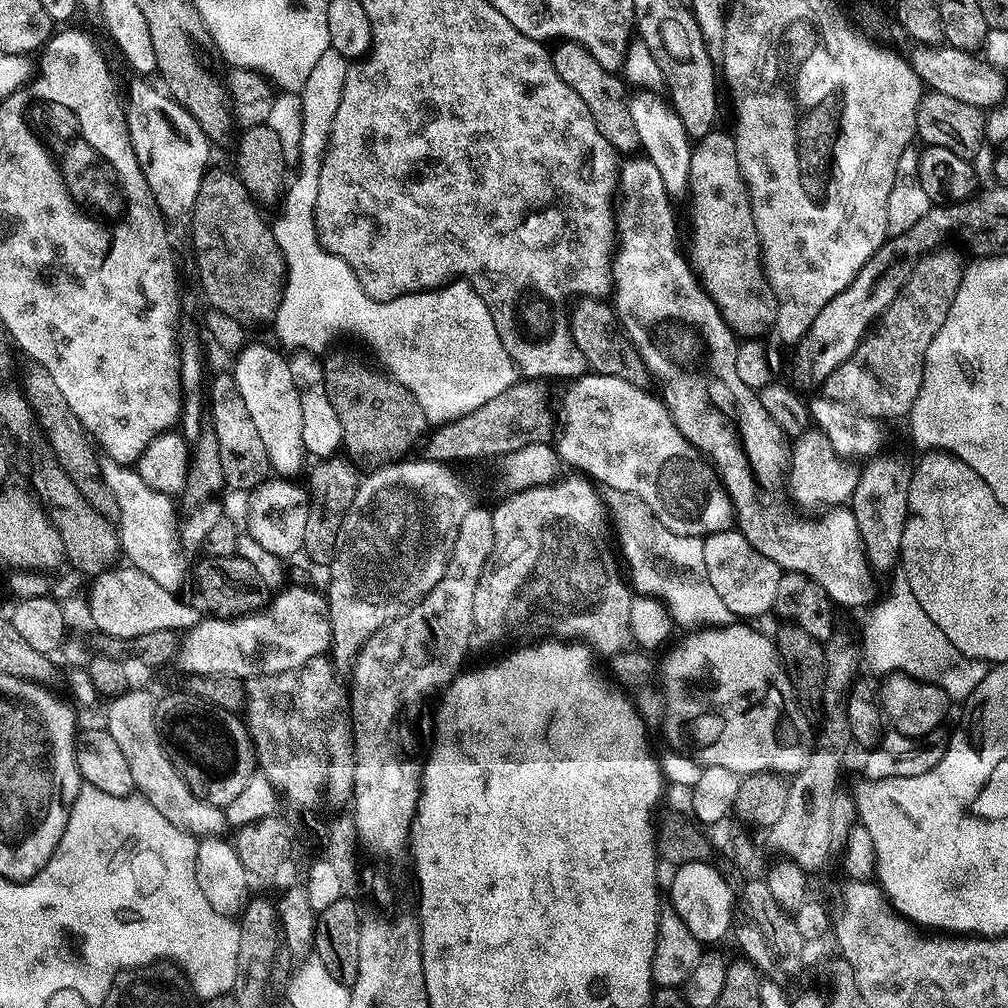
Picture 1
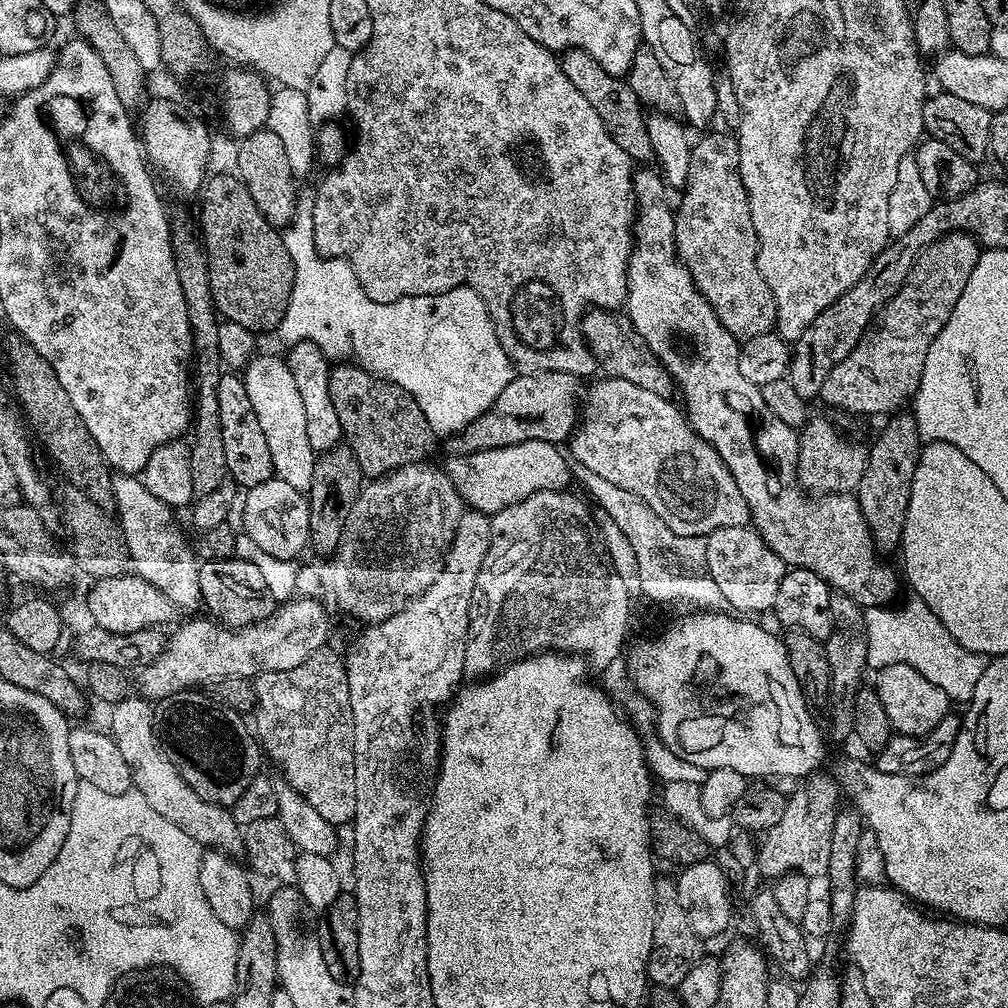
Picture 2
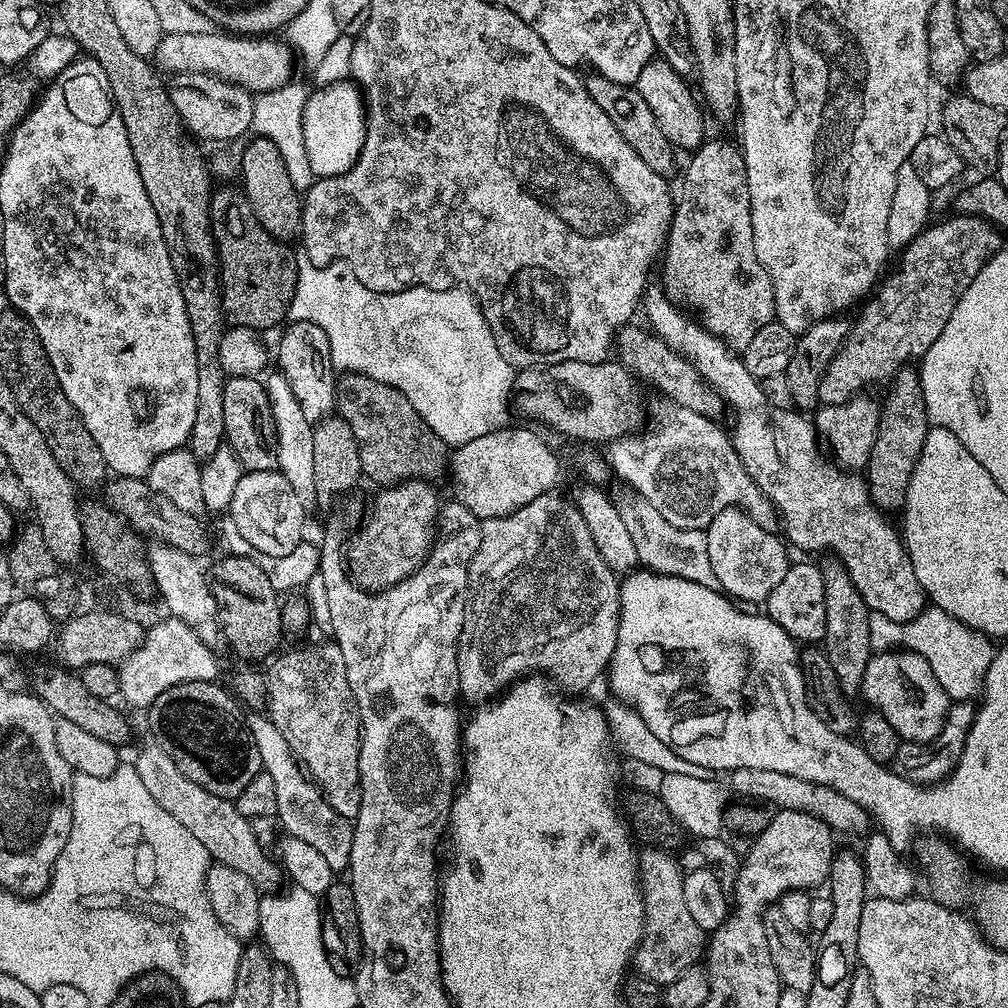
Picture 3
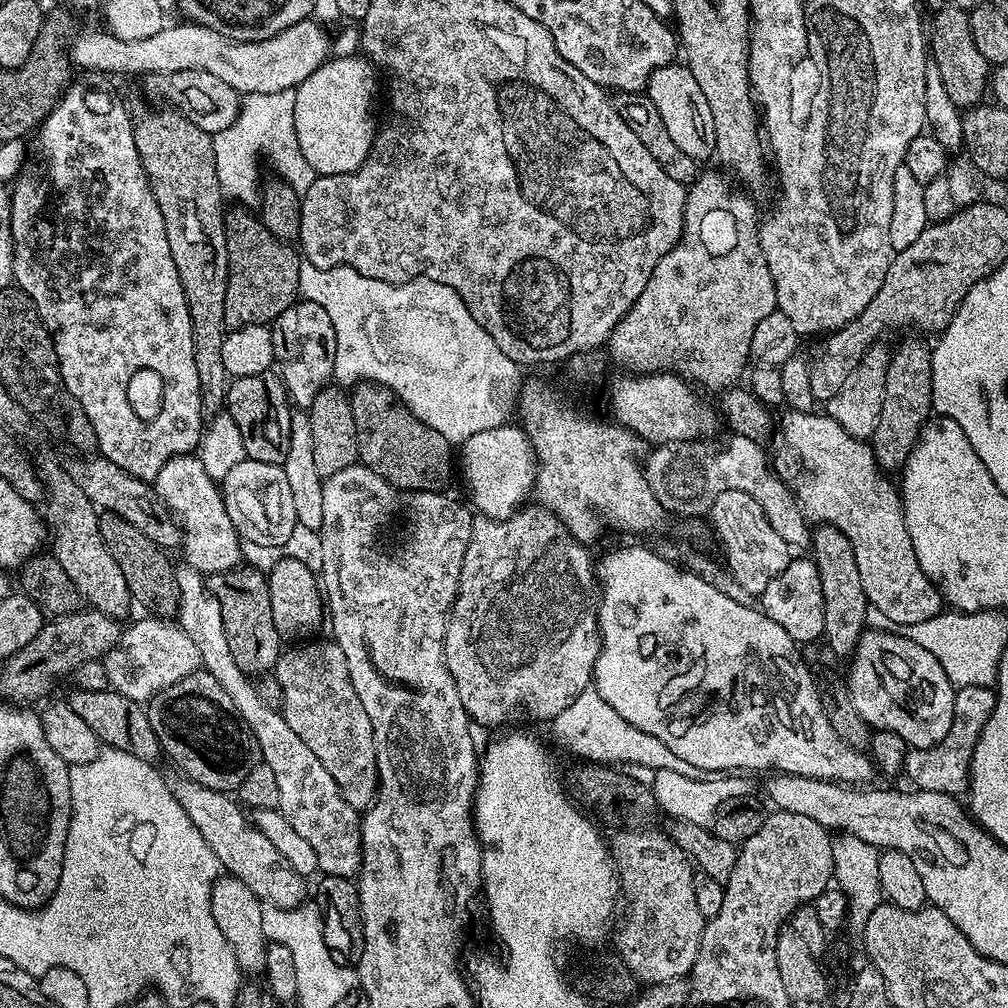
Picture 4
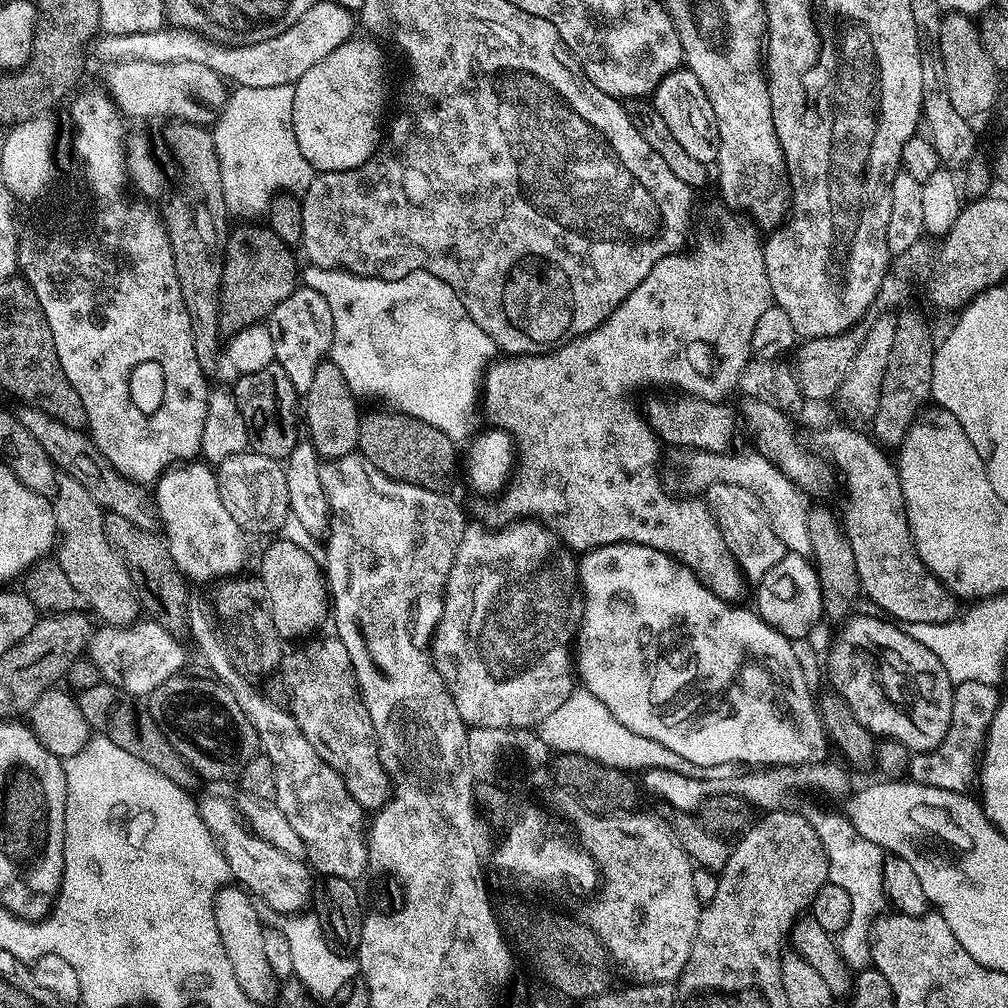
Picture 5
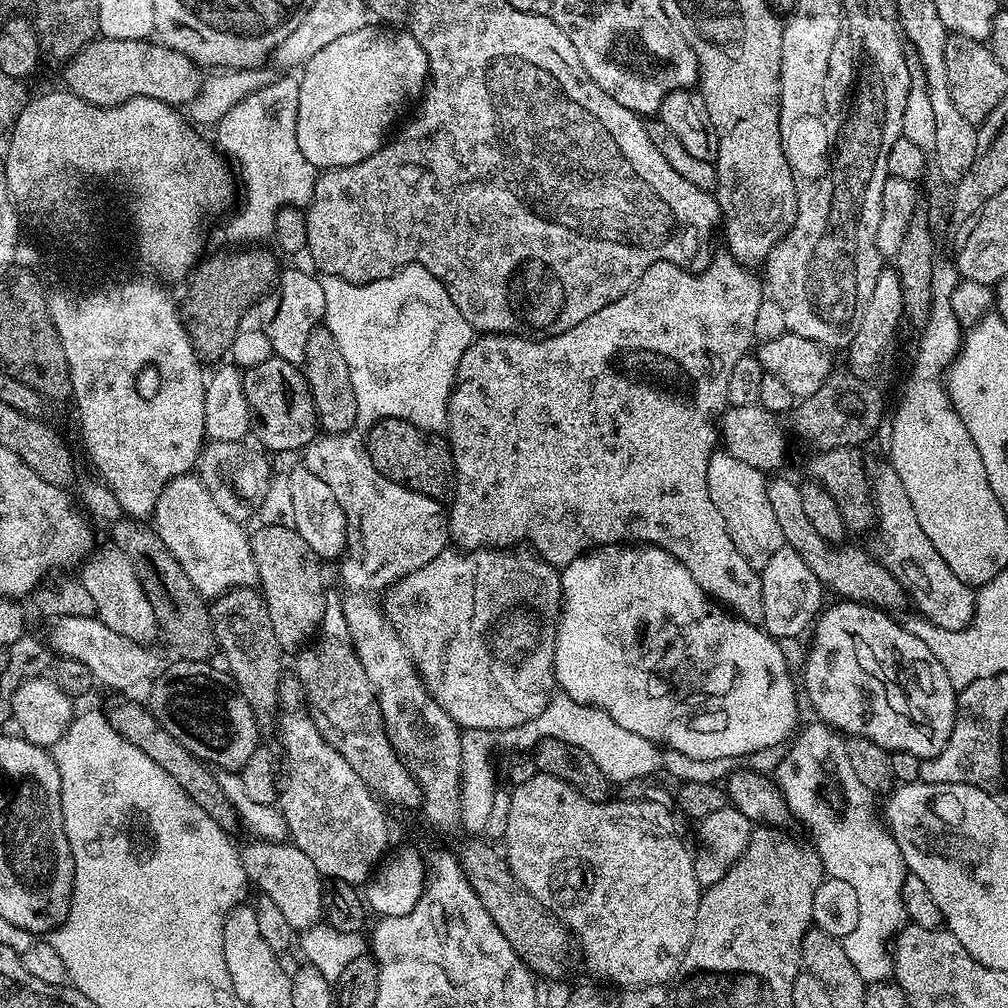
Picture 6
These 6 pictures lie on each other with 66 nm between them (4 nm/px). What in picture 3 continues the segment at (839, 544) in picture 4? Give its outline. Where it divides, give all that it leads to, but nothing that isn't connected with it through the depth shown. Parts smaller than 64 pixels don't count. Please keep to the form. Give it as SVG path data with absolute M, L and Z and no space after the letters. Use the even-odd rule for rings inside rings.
M829 558L820 568L822 582L826 586L826 634L822 641L825 654L830 658L830 666L834 666L834 674L838 678L838 686L845 696L852 698L862 686L862 678L866 674L866 666L872 661L874 649L870 638L870 609L858 594L858 588L845 570L843 564L835 558Z

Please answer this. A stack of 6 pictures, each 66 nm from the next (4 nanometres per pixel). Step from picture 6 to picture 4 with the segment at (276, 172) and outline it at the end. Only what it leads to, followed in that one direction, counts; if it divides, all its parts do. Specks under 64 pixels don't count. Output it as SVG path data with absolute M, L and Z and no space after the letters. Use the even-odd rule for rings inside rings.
M295 89L280 90L273 94L252 94L241 99L239 114L230 126L213 135L214 160L217 166L218 182L221 183L223 195L230 201L240 206L252 206L261 199L262 183L260 184L260 156L266 154L266 160L272 164L279 179L295 190L303 194L310 190L310 186L316 180L316 172L306 161L298 145L297 131L294 127L294 105L297 98Z

